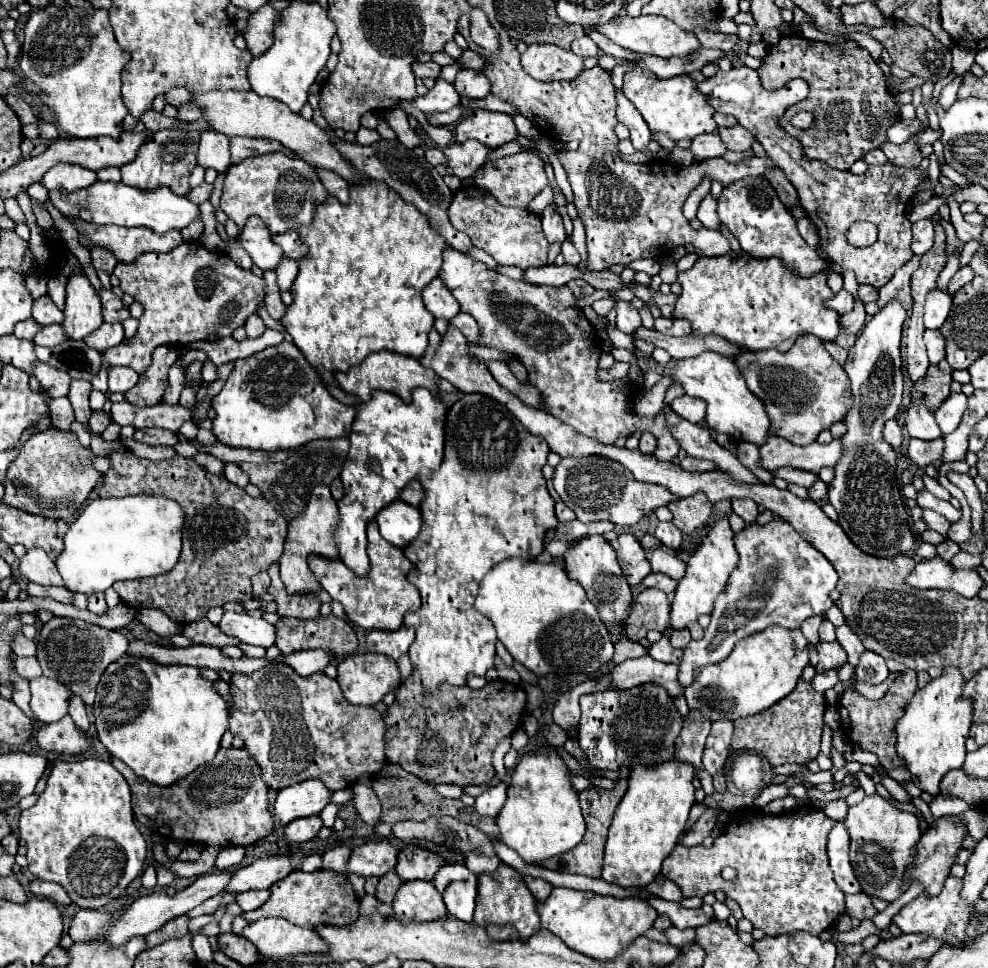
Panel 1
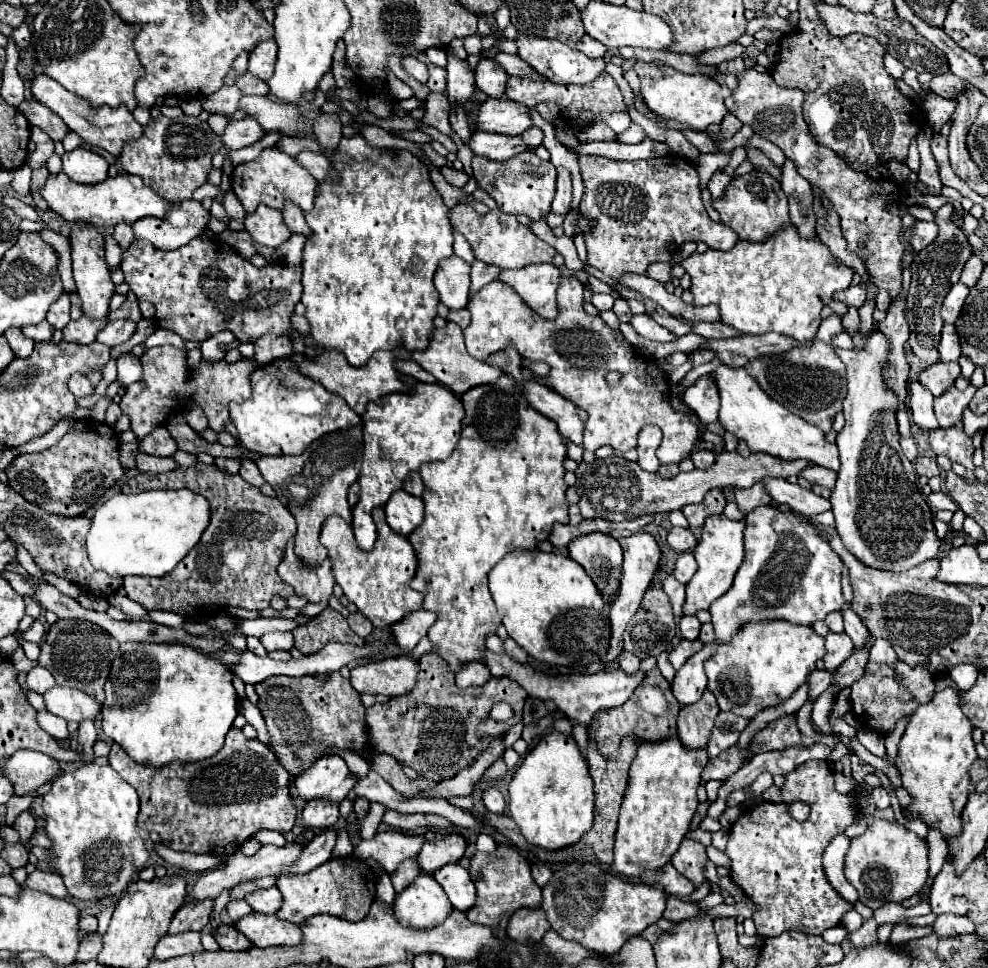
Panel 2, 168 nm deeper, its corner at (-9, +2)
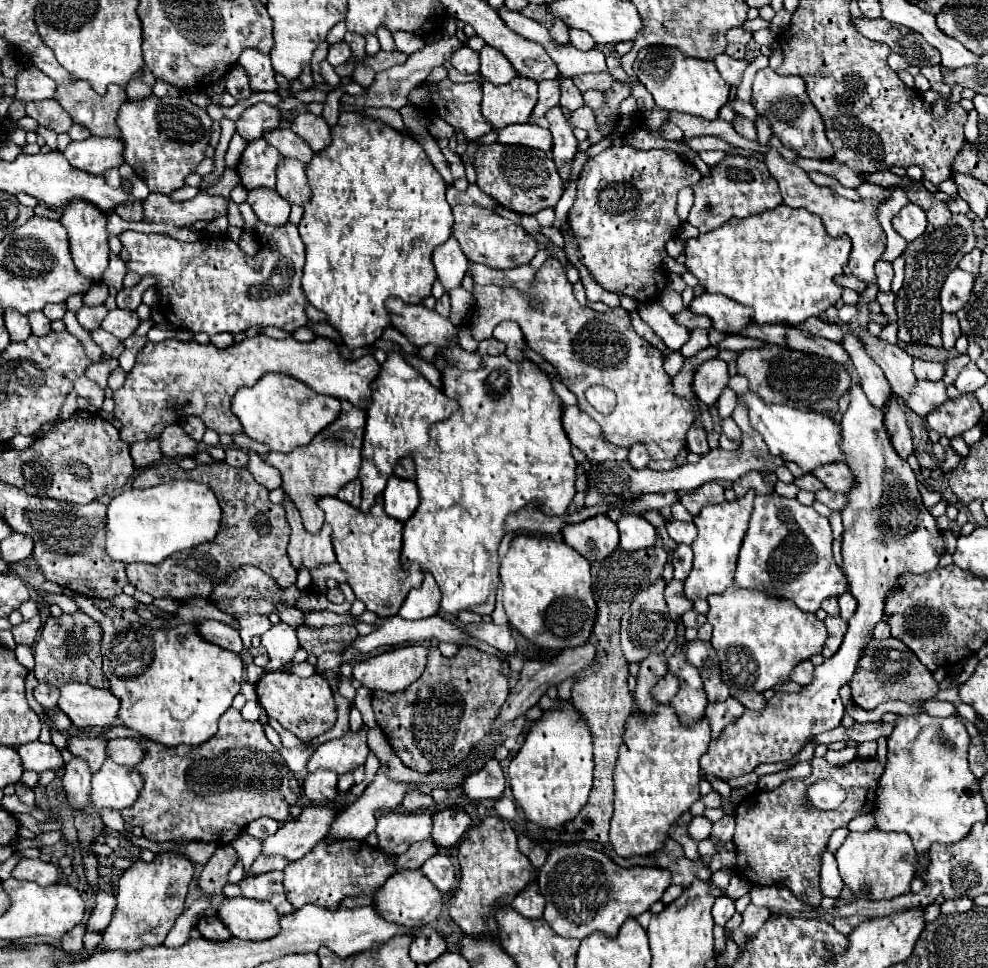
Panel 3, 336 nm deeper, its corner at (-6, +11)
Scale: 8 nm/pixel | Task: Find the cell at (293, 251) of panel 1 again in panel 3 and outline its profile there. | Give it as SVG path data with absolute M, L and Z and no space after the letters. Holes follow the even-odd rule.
M282 158L282 164L278 164L276 190L290 204L304 204L310 196L304 170L306 170L306 164L302 164L300 160Z

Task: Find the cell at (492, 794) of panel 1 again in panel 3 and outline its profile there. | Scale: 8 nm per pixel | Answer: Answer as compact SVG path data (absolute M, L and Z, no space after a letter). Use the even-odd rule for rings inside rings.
M490 758L486 762L486 768L480 768L478 772L474 772L474 776L468 776L464 780L462 788L470 800L500 798L506 788L506 778L500 762L496 758Z

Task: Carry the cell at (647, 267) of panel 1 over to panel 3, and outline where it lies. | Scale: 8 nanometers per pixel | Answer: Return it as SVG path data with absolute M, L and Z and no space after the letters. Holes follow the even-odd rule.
M786 204L766 210L748 218L734 218L722 224L714 232L700 234L686 242L686 266L700 280L700 286L712 294L724 294L744 306L754 308L756 324L800 324L810 316L818 316L828 306L832 306L840 294L842 286L834 282L842 274L844 264L850 256L850 238L828 236L822 220L804 208L790 208Z

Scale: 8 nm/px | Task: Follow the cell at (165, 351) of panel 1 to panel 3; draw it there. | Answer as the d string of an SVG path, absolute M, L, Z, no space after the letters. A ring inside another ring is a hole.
M254 336L246 338L242 342L236 342L228 348L216 348L214 344L198 344L196 340L182 342L182 340L164 340L164 342L148 342L144 348L140 349L136 356L134 368L128 372L122 388L116 390L113 394L115 408L113 410L114 418L122 422L120 428L120 438L126 444L134 444L140 440L158 440L162 434L162 428L180 422L184 416L200 416L206 428L218 432L218 434L242 434L242 424L240 420L230 412L230 400L234 398L236 390L240 386L254 386L264 374L268 372L278 372L286 374L290 378L296 378L304 382L308 388L312 388L318 394L328 394L334 398L344 398L352 402L358 408L368 408L372 404L372 380L380 372L380 364L374 360L374 356L363 356L360 360L344 360L340 354L338 346L328 340L328 338L314 338L312 342L296 342L292 336L284 340L276 340L270 336Z

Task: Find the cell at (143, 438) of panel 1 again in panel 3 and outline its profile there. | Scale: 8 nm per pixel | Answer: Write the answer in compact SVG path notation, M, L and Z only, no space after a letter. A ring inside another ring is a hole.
M158 440L134 442L134 444L130 444L130 456L132 456L136 468L146 468L150 464L156 464L162 460L160 442Z

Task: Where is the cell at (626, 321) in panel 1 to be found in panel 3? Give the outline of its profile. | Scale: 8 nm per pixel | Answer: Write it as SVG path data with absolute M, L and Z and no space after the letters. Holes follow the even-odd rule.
M648 304L638 310L640 318L664 340L672 350L680 350L690 340L690 330L676 324L676 320L660 304Z

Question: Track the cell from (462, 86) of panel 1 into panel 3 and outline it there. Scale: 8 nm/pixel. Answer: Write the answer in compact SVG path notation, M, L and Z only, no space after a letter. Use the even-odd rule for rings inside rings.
M484 46L480 50L480 62L482 62L482 68L480 68L482 78L496 86L508 84L512 78L518 76L518 72L512 68L512 64L506 60L506 56L492 46Z

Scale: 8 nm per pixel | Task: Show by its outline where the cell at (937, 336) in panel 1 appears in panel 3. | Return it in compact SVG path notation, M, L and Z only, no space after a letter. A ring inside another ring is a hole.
M942 314L942 340L944 340L944 348L952 350L956 340L960 338L960 324L956 314Z

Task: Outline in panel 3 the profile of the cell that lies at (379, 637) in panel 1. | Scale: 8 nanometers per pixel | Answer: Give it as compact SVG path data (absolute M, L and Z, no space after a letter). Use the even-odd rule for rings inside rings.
M424 572L422 586L410 590L398 616L406 618L406 620L434 616L438 612L438 604L440 604L440 588L438 588L434 576L430 576L430 572Z

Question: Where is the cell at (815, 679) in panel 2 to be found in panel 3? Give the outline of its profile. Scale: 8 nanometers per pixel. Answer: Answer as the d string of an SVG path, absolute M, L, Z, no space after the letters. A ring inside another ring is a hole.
M804 660L802 664L798 664L794 668L794 672L790 672L790 680L804 686L804 684L810 684L812 682L812 670L814 670L814 664L810 660Z

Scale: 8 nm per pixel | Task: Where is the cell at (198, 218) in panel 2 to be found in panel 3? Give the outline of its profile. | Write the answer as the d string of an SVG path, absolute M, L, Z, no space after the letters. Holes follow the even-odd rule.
M198 192L192 200L172 202L164 194L150 194L144 200L144 218L154 222L168 222L178 228L192 226L198 220L214 220L228 212L228 198L210 196L206 192Z

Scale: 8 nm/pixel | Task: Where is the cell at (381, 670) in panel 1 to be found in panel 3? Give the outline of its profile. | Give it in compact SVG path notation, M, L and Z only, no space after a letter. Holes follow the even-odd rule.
M424 644L396 648L356 664L354 678L372 692L400 692L424 672L426 656L428 646Z

